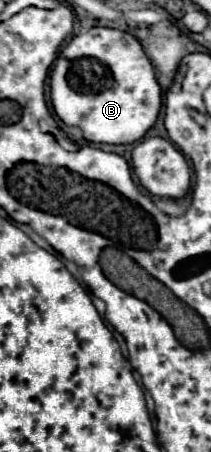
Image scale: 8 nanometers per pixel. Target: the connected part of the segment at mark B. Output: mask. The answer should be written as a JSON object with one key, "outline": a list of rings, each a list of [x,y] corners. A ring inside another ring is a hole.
{"outline":[[[108,27],[74,35],[62,49],[50,73],[50,99],[60,121],[78,127],[90,143],[136,143],[156,123],[162,107],[162,91],[142,45]]]}

